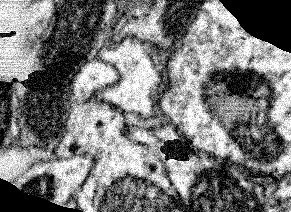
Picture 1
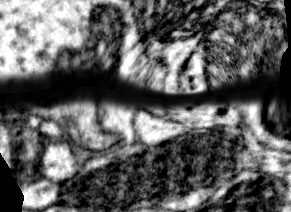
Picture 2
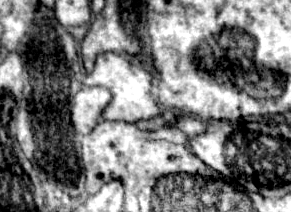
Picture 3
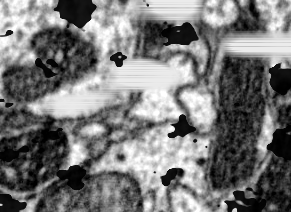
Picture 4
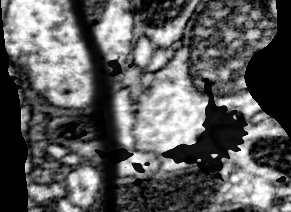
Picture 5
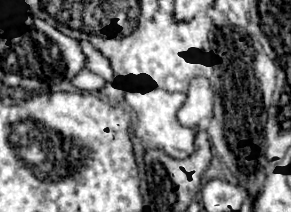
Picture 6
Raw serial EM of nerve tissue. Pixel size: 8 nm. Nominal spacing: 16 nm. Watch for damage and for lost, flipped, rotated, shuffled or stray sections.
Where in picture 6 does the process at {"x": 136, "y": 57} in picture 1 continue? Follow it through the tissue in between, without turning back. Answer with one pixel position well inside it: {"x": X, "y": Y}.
{"x": 156, "y": 125}

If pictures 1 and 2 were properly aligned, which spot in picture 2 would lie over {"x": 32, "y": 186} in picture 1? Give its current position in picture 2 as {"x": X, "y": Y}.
{"x": 278, "y": 128}

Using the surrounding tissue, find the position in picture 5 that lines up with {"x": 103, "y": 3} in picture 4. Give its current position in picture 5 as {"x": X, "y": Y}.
{"x": 66, "y": 71}

